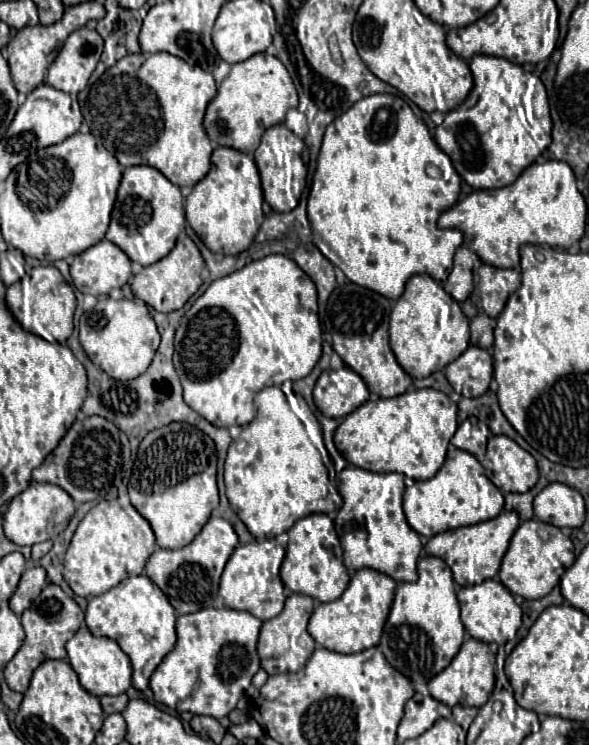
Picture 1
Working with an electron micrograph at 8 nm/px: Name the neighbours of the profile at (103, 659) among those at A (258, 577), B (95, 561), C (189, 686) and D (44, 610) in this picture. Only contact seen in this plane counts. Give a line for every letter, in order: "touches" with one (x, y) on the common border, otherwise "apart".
A: apart
B: apart
C: apart
D: touches (69, 639)

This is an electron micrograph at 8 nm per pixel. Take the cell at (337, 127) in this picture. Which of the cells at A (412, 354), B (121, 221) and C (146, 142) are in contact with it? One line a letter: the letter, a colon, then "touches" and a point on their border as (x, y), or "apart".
A: touches (415, 275)
B: apart
C: apart

